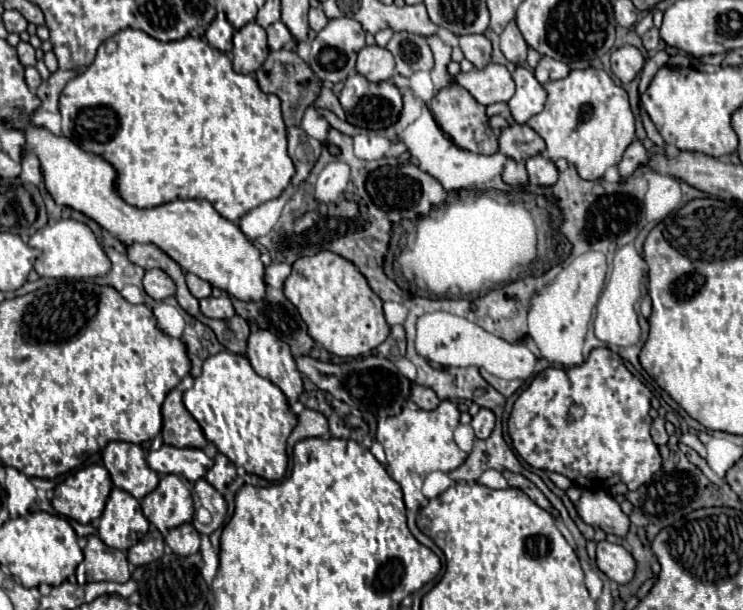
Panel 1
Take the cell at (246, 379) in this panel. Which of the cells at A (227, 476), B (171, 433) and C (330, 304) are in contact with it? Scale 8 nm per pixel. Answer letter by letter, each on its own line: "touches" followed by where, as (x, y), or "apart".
A: touches (228, 458)
B: touches (194, 419)
C: apart

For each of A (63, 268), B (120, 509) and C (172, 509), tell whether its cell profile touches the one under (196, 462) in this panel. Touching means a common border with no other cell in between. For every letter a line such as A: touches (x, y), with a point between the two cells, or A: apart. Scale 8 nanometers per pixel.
A: apart
B: apart
C: touches (178, 475)

